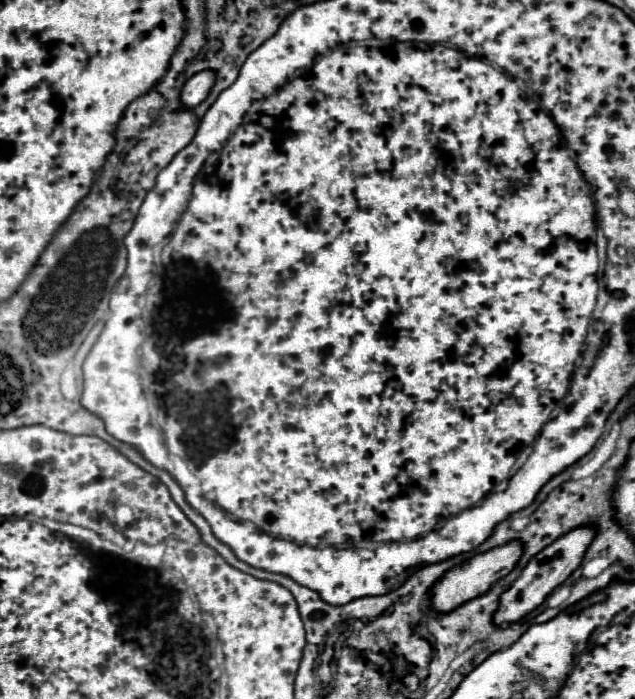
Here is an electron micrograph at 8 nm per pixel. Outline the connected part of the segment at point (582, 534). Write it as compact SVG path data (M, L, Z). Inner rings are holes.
M575 528L575 530L567 532L565 536L561 536L559 540L555 540L545 550L541 550L535 558L531 558L531 562L523 568L521 576L511 584L511 588L507 588L499 596L499 608L493 614L493 624L495 626L515 624L523 616L527 616L531 610L535 610L537 606L541 606L547 600L547 596L559 584L563 584L573 574L573 570L577 570L581 566L583 556L585 556L585 550L591 544L593 536L595 536L595 530L593 528Z

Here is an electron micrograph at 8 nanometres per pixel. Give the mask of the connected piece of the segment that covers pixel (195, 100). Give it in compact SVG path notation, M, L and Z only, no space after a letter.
M203 70L203 72L195 74L193 78L189 78L181 90L183 108L193 110L197 104L201 104L207 98L213 82L215 82L215 72L211 72L211 70Z

